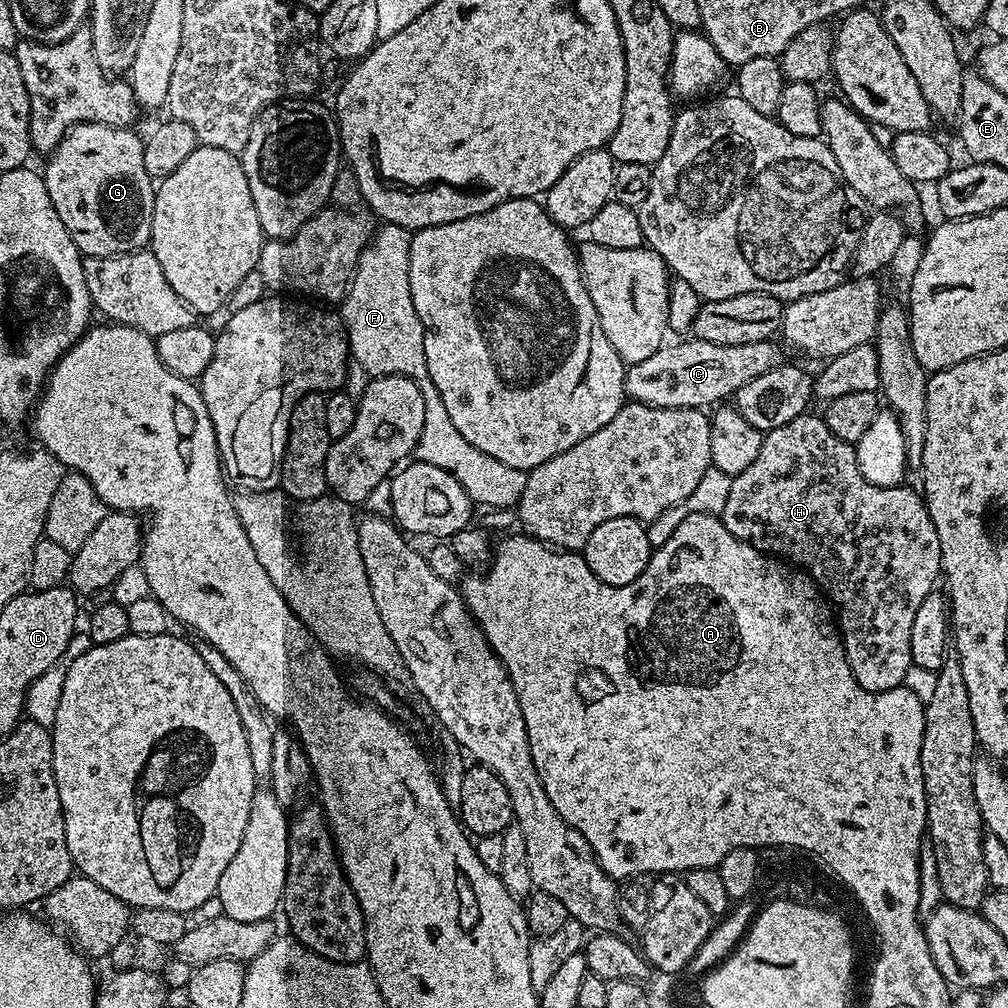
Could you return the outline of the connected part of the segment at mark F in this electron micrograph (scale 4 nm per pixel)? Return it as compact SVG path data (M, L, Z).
M384 222L362 250L352 283L338 308L348 336L351 359L360 363L369 377L405 376L422 390L426 418L416 443L416 460L454 474L473 505L480 507L481 504L495 510L515 509L522 498L522 490L526 490L528 473L506 466L506 462L498 462L498 458L490 458L490 454L482 454L478 446L470 446L470 442L458 434L434 382L428 377L424 327L418 318L418 310L414 310L414 298L410 298L411 241L409 229Z

